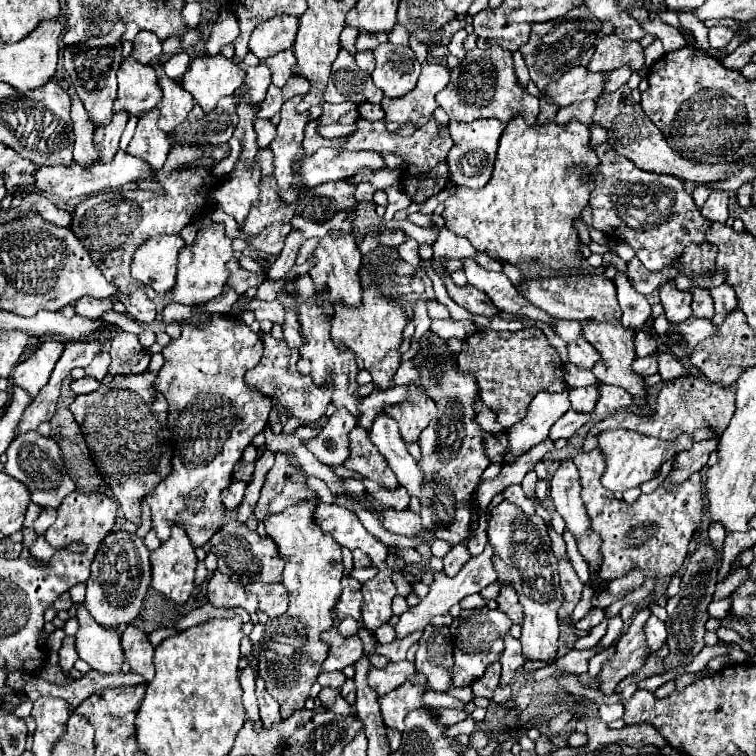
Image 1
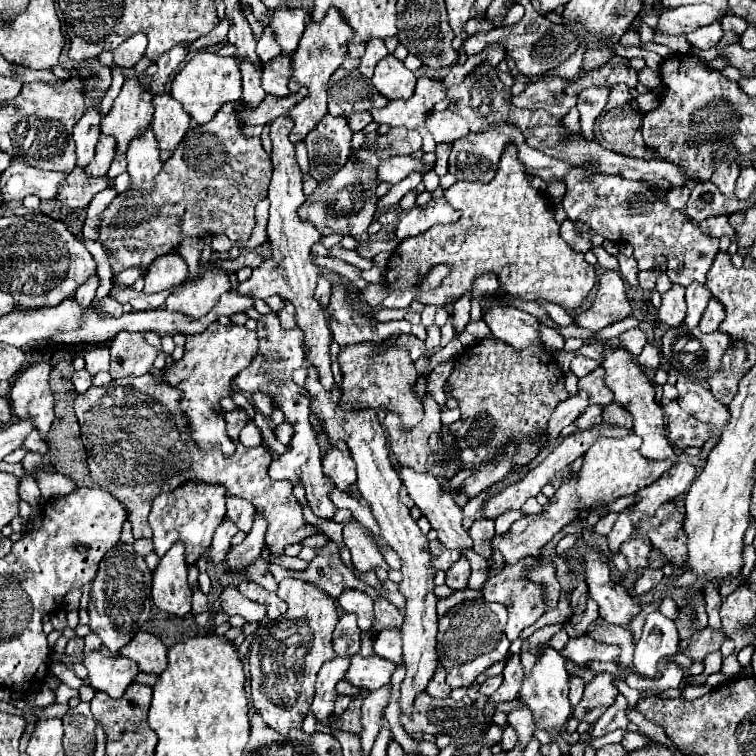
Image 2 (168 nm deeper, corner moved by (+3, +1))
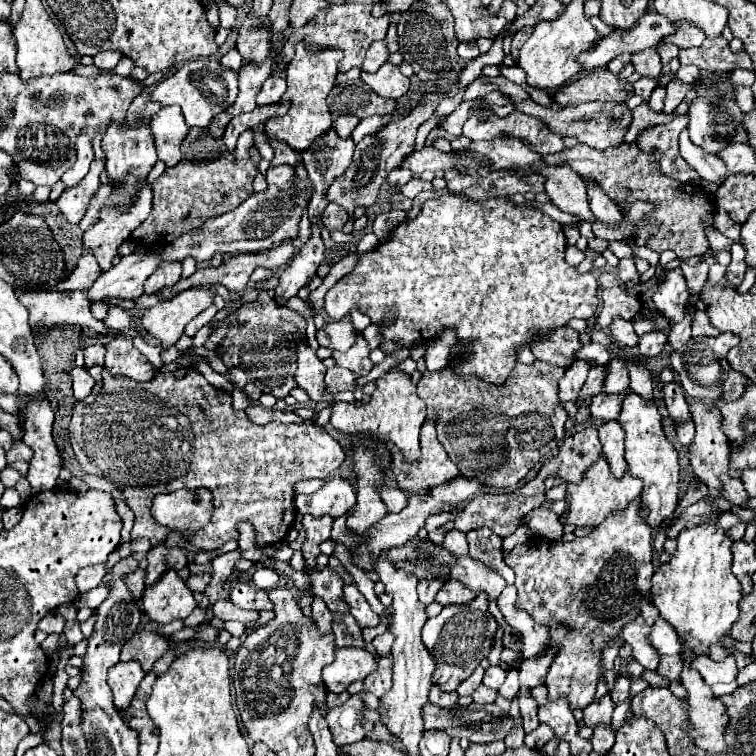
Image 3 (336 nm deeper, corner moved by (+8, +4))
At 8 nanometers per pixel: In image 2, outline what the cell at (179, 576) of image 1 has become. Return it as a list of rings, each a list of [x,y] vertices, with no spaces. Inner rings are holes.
[[[182,543],[174,547],[160,559],[152,577],[152,599],[160,611],[184,617],[190,613],[190,587],[188,587],[188,567],[184,561]]]

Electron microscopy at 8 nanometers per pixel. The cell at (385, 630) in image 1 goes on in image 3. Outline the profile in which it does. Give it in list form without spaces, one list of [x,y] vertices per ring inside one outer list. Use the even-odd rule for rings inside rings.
[[[387,630],[385,634],[377,636],[373,640],[373,646],[377,650],[377,656],[391,656],[391,646],[393,646],[393,634]]]

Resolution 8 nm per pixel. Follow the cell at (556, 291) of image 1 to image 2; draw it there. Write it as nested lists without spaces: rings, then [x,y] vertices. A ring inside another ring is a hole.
[[[606,271],[600,277],[598,293],[592,307],[584,313],[576,315],[576,325],[600,331],[616,321],[626,319],[632,313],[626,283],[618,271]]]

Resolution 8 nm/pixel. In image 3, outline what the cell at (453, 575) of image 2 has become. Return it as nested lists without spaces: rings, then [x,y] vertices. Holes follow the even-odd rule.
[[[447,580],[443,584],[443,588],[437,592],[435,600],[441,604],[441,606],[449,606],[449,604],[467,604],[471,598],[475,596],[475,592],[471,588],[467,588],[461,580]]]

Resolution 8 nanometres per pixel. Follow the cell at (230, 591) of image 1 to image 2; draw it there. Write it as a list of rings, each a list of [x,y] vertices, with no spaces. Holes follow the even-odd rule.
[[[226,587],[220,595],[222,601],[222,611],[226,615],[240,615],[246,621],[262,621],[266,617],[266,607],[246,599],[238,589],[234,587]]]

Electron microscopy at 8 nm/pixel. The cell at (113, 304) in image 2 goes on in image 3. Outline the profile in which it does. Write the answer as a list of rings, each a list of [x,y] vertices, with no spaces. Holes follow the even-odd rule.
[[[109,304],[109,310],[107,310],[107,316],[105,316],[103,322],[105,322],[109,328],[115,328],[115,330],[127,330],[131,318],[129,318],[129,314],[127,314],[121,306]]]

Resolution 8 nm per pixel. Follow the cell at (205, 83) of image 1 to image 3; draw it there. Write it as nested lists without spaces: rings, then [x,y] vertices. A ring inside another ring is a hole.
[[[211,58],[191,60],[191,62],[185,62],[175,74],[159,82],[151,98],[161,102],[163,106],[179,104],[183,108],[187,126],[205,128],[217,112],[223,112],[225,108],[229,108],[237,98],[237,72],[221,66],[217,60],[211,60]]]

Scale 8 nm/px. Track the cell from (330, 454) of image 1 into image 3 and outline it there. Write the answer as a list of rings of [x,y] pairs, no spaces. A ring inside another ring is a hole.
[[[333,478],[325,482],[325,486],[315,494],[311,496],[299,494],[295,498],[295,508],[299,514],[313,514],[313,516],[329,514],[337,518],[345,514],[351,506],[355,506],[353,488],[351,488],[351,482],[345,478]]]

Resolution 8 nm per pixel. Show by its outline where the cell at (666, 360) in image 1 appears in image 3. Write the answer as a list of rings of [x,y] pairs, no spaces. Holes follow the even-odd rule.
[[[689,398],[687,402],[689,402],[693,422],[695,422],[695,438],[693,438],[691,446],[689,446],[689,462],[691,462],[691,468],[693,468],[695,476],[699,476],[709,488],[721,490],[723,496],[733,506],[743,506],[749,496],[747,496],[747,492],[743,488],[743,482],[731,478],[731,474],[729,474],[731,448],[729,448],[729,440],[727,440],[727,436],[723,432],[723,416],[721,416],[721,412],[717,410],[715,404],[707,404],[703,400]]]

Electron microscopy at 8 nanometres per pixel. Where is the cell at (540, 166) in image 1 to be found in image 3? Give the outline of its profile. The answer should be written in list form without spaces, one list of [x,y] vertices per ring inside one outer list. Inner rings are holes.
[[[439,196],[437,200],[427,200],[421,208],[421,214],[415,218],[415,220],[405,220],[403,224],[399,224],[391,238],[383,244],[379,244],[373,252],[369,254],[363,254],[359,258],[359,264],[353,272],[349,272],[347,276],[343,276],[325,296],[325,312],[333,318],[333,320],[343,320],[351,314],[351,304],[355,304],[355,308],[363,314],[367,314],[373,322],[381,322],[383,320],[383,314],[393,306],[397,310],[397,318],[393,322],[393,326],[385,328],[383,336],[385,340],[395,340],[403,346],[413,346],[413,344],[419,344],[419,342],[425,342],[425,340],[431,340],[435,336],[439,336],[445,328],[455,328],[457,332],[457,338],[463,342],[463,340],[475,340],[477,346],[455,346],[453,348],[453,356],[449,360],[451,366],[457,368],[457,372],[461,374],[473,374],[473,376],[481,376],[483,380],[489,380],[493,384],[501,384],[509,372],[513,370],[515,366],[515,348],[519,346],[527,346],[531,338],[535,338],[537,334],[547,334],[549,330],[553,328],[559,328],[559,326],[567,326],[567,322],[571,318],[583,318],[583,320],[589,320],[597,306],[599,306],[599,300],[597,300],[597,278],[593,276],[593,272],[579,272],[575,266],[569,266],[565,262],[565,248],[567,248],[567,240],[565,240],[565,234],[563,234],[563,228],[559,222],[551,220],[549,216],[545,216],[543,212],[539,210],[531,210],[531,208],[523,208],[523,206],[517,206],[513,200],[509,200],[507,196],[503,198],[497,198],[493,202],[463,202],[461,198],[457,196]]]

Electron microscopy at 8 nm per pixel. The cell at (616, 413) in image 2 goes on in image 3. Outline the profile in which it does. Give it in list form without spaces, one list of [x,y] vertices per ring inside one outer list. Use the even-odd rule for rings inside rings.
[[[607,420],[599,426],[599,440],[603,444],[603,456],[607,458],[611,472],[619,478],[627,470],[625,462],[625,430],[617,420]]]

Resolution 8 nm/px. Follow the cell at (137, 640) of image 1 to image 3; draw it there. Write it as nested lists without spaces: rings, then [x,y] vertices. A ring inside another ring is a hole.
[[[135,632],[121,650],[121,660],[137,660],[145,672],[151,670],[153,662],[169,650],[169,642],[155,632]]]

